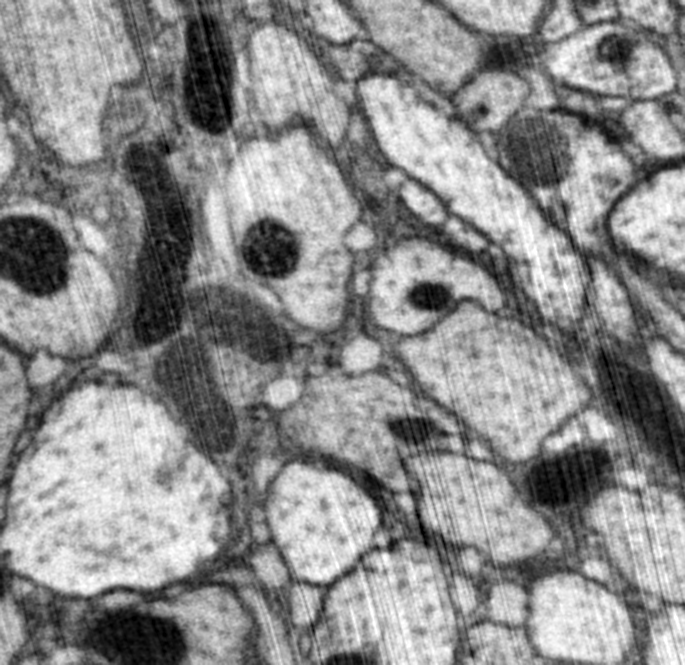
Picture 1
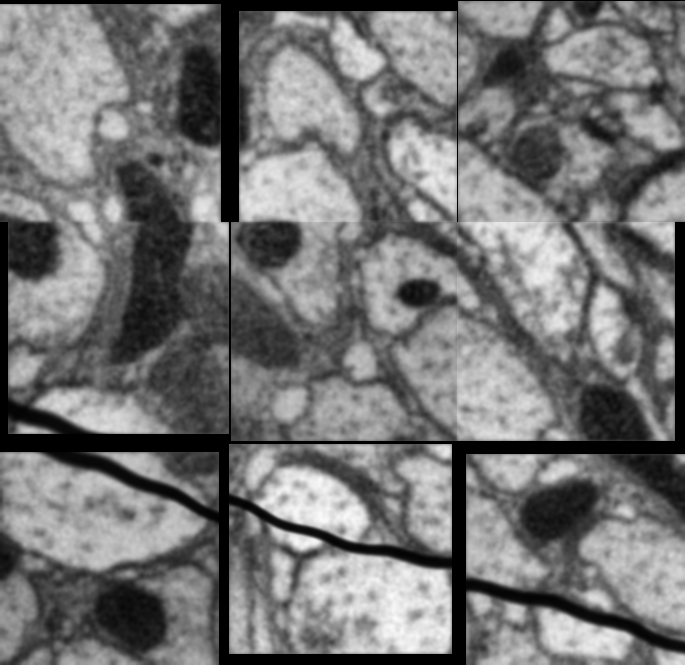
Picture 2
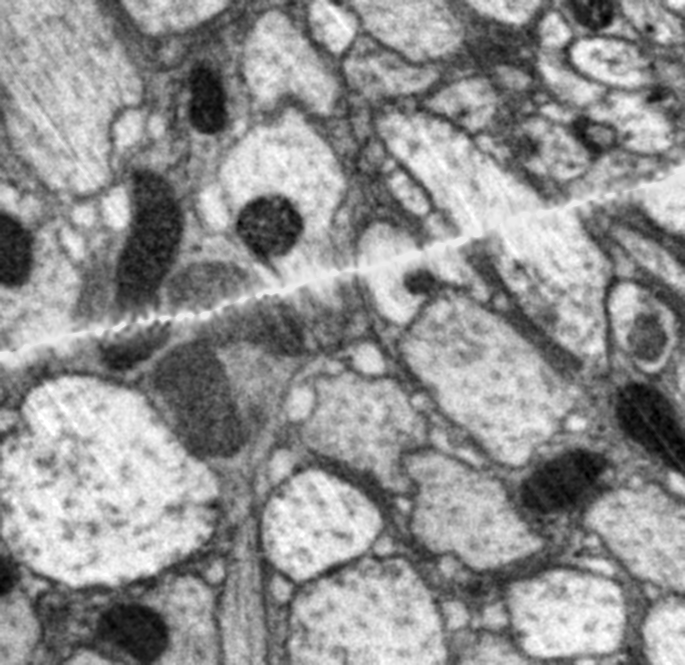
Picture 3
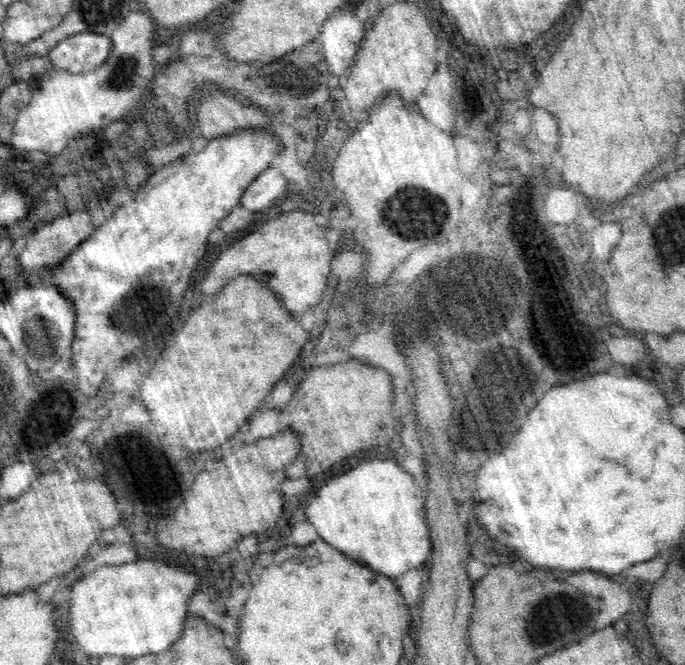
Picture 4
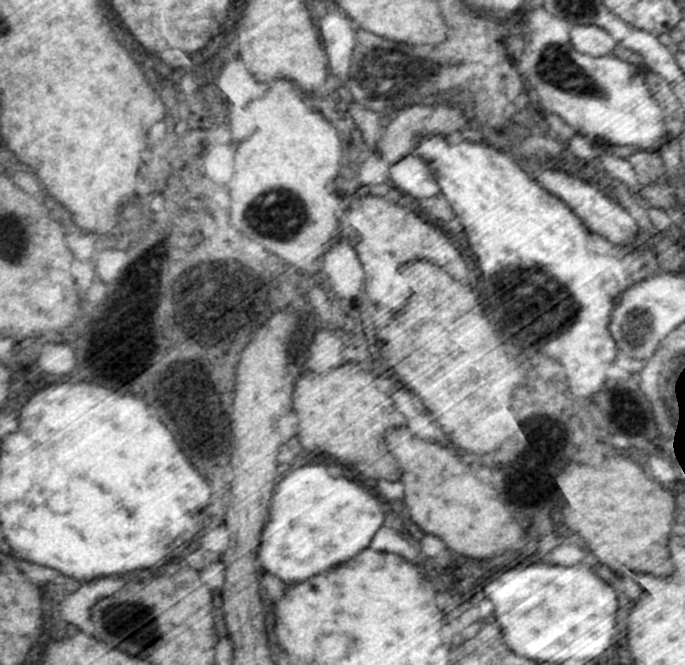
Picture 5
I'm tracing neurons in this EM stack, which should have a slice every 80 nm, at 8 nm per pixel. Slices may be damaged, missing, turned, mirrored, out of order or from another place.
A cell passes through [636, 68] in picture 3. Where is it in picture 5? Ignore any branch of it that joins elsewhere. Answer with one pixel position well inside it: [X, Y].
[590, 39]

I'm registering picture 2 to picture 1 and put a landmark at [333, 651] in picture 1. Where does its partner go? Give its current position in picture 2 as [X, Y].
[317, 624]

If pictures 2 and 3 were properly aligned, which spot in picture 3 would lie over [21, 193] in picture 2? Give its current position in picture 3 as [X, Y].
[26, 195]

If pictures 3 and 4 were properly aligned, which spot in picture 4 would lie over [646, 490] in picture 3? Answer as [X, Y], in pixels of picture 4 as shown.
[49, 488]

